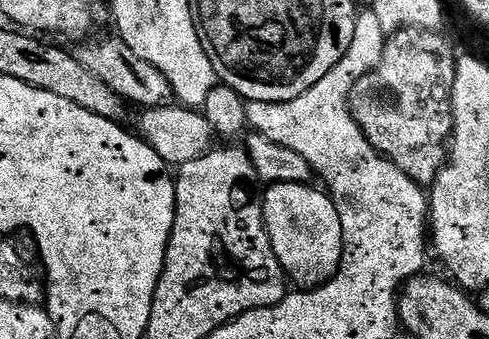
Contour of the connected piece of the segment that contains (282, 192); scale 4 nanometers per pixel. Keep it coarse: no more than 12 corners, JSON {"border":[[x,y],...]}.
{"border":[[311,183],[268,184],[263,222],[286,280],[343,264],[339,208]]}

